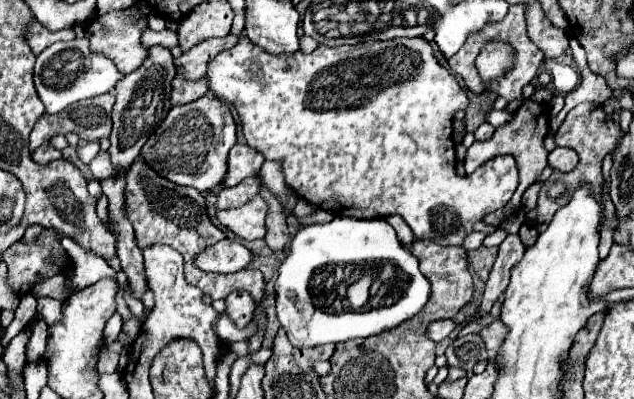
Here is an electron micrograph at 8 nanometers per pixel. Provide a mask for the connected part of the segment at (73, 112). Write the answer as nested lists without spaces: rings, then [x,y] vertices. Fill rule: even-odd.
[[[104,93],[68,105],[62,113],[42,115],[38,125],[30,133],[30,151],[40,147],[44,141],[50,141],[60,133],[76,133],[82,141],[98,141],[110,135],[112,119],[110,111],[114,105],[114,95]]]

